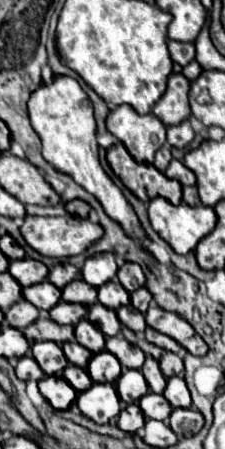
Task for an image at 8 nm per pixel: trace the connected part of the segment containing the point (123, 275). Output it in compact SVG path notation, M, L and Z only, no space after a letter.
M125 262L119 270L117 270L117 278L121 282L121 286L127 290L127 292L133 292L137 288L143 288L145 284L145 276L139 268L139 264L131 264L131 262Z

